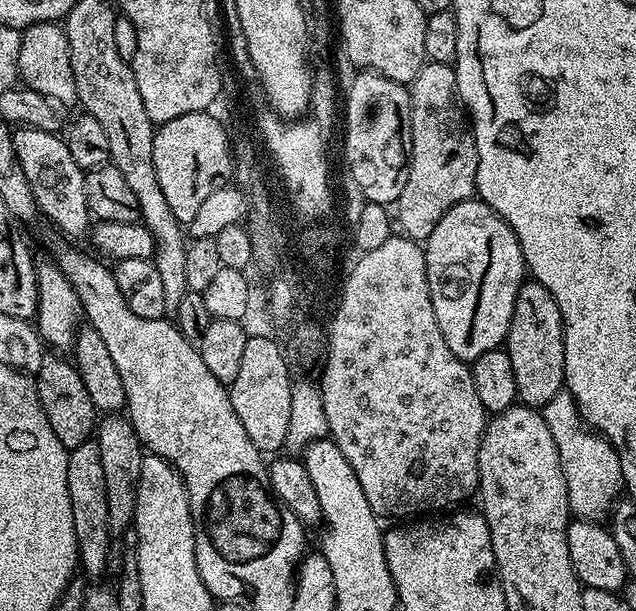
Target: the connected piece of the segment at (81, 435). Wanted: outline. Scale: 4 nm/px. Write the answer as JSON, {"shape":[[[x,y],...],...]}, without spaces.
{"shape":[[[45,354],[42,366],[34,373],[36,393],[40,399],[42,410],[62,446],[69,450],[82,446],[82,442],[93,439],[98,427],[98,413],[94,402],[90,402],[90,394],[86,390],[86,382],[82,382],[80,372],[71,359],[63,360],[60,354]]]}

